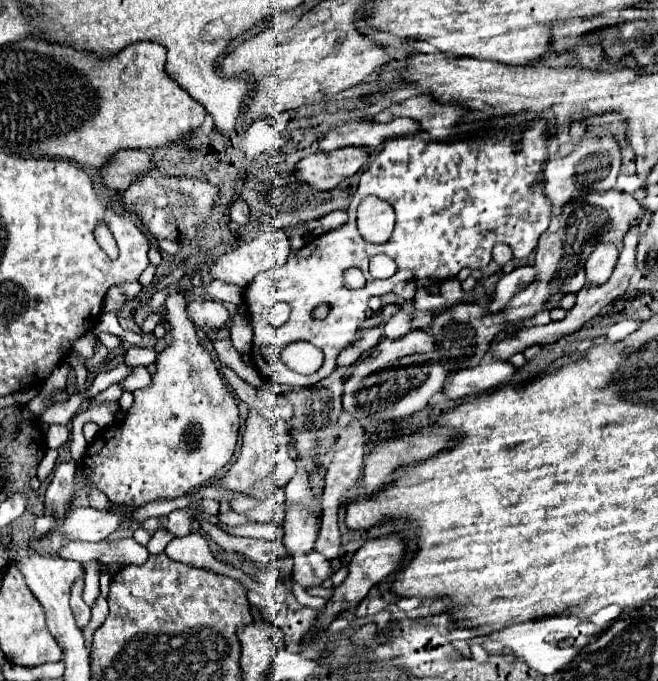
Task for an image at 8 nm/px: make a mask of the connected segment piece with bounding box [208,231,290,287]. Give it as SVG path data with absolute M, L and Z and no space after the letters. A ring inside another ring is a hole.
M282 231L260 233L250 243L244 243L214 261L208 267L208 273L212 275L212 279L222 279L238 287L248 287L260 271L284 265L282 261L286 261L290 253L288 249L282 251L284 237L288 239L288 235L282 235Z

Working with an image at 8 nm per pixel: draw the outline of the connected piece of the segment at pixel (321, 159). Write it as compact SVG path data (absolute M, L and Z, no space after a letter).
M344 147L342 151L330 151L326 155L310 153L294 167L296 181L306 183L314 191L332 191L346 177L358 173L358 169L368 161L368 153L356 147Z

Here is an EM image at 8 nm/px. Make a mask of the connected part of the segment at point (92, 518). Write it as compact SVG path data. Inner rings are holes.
M88 505L74 507L62 523L58 523L46 537L30 539L30 547L36 553L56 555L70 541L102 541L122 525L124 513L118 509L98 511Z

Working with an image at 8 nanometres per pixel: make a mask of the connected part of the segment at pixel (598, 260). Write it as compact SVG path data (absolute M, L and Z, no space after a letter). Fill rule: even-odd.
M598 243L590 257L586 259L586 277L590 283L602 285L612 275L612 269L618 261L618 245L614 243Z

